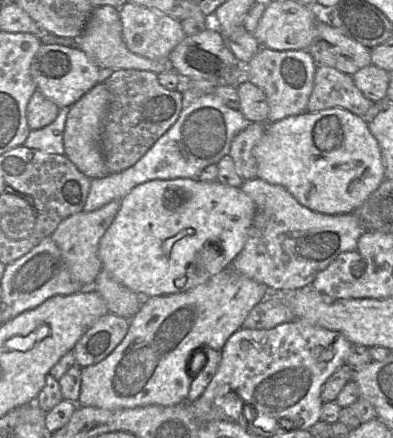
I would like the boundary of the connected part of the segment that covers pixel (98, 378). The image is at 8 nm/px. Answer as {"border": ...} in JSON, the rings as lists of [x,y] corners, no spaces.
{"border":[[[228,267],[191,290],[144,298],[141,309],[130,319],[127,334],[120,344],[101,362],[81,368],[80,396],[76,404],[114,410],[186,402],[193,379],[190,373],[192,360],[203,356],[204,348],[222,351],[229,337],[242,328],[249,312],[269,296],[270,291],[267,286]]]}

